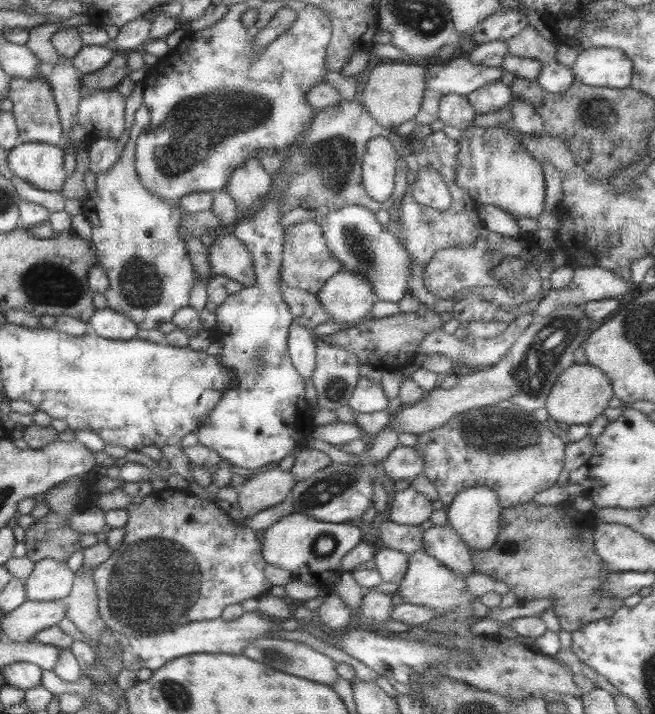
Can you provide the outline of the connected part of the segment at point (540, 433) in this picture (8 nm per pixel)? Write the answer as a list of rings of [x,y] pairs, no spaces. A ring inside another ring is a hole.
[[[491,405],[465,410],[449,418],[443,426],[425,430],[417,435],[417,443],[413,448],[422,457],[421,475],[431,481],[443,505],[449,506],[455,494],[465,488],[487,486],[495,492],[498,504],[503,509],[530,502],[537,492],[556,484],[563,470],[565,445],[563,438],[559,438],[545,423],[534,420],[532,412],[526,413],[525,410],[519,410],[514,405],[509,406],[508,409]]]

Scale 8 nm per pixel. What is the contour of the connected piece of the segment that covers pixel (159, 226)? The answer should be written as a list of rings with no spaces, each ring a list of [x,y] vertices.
[[[142,102],[134,113],[131,140],[125,143],[117,162],[109,170],[95,175],[95,189],[81,200],[81,214],[87,218],[91,227],[89,245],[95,254],[96,263],[105,271],[108,280],[108,287],[104,292],[107,307],[124,314],[139,330],[153,330],[162,322],[171,322],[176,310],[188,306],[188,292],[195,282],[195,272],[187,257],[183,239],[177,235],[181,210],[176,204],[145,190],[135,173],[135,141],[148,125],[149,111]]]

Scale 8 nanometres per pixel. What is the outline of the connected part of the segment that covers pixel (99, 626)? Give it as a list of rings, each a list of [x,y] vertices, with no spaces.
[[[74,573],[71,590],[61,602],[66,607],[64,617],[81,634],[97,642],[99,634],[105,630],[106,626],[98,614],[98,597],[92,576]]]

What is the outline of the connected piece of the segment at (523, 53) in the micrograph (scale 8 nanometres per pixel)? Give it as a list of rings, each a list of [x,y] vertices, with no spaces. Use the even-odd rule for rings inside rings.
[[[533,27],[523,28],[506,41],[506,54],[516,58],[535,60],[542,66],[556,63],[556,48],[541,37]]]

